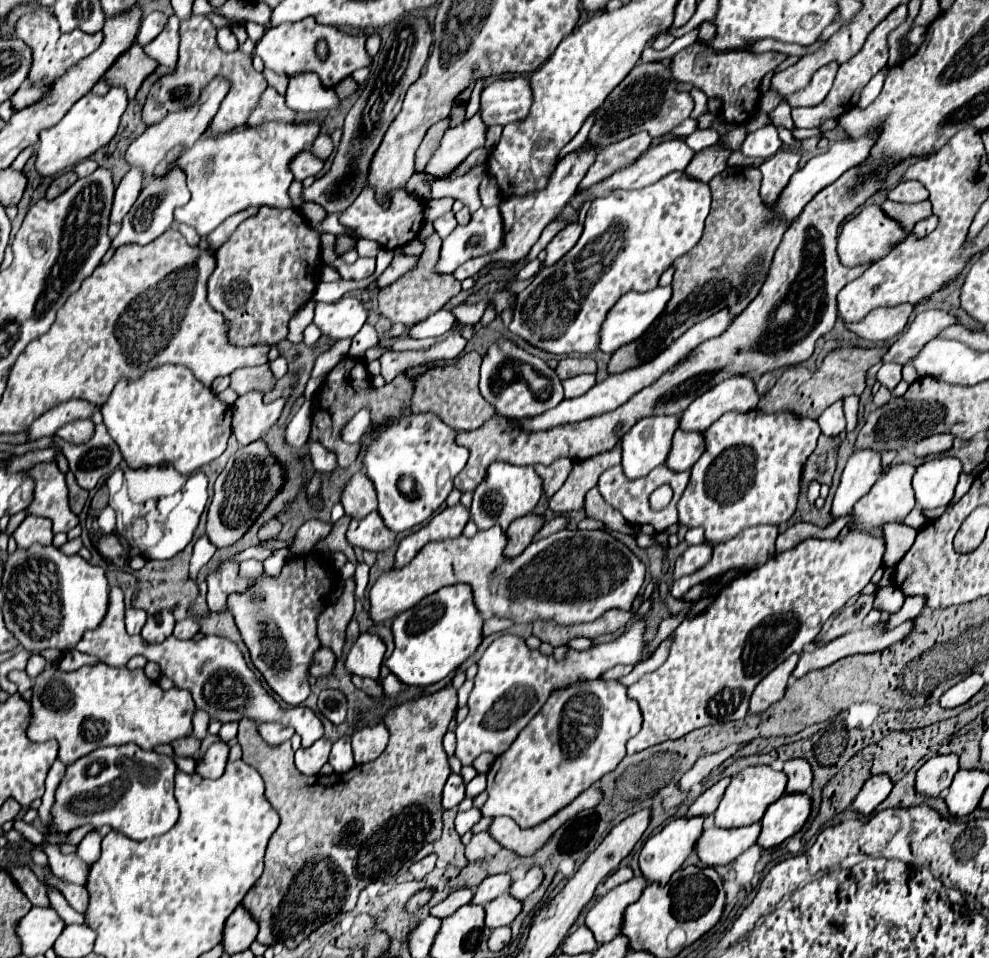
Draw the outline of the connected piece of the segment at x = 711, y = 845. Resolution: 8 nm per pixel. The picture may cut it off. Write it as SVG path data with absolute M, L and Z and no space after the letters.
M714 816L706 818L700 840L696 840L696 854L700 862L706 866L730 864L744 850L748 850L760 834L760 824L752 824L748 828L732 828L722 830L714 824Z

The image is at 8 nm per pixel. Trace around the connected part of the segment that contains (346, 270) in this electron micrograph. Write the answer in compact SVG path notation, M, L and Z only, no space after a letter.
M336 258L330 264L324 262L324 266L332 266L342 280L364 280L371 276L376 268L375 258L358 258L354 264L346 264L344 260Z

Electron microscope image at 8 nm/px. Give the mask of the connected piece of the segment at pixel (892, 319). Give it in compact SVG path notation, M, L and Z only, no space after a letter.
M900 304L894 308L876 308L872 312L868 312L868 316L864 316L864 320L854 322L854 324L846 324L846 330L854 332L856 336L870 340L870 342L882 342L888 338L898 336L906 322L908 316L912 312L910 304Z

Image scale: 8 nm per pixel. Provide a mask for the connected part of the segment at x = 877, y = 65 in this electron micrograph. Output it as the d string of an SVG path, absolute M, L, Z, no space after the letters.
M900 4L898 8L894 8L894 10L868 34L868 38L866 38L862 50L860 50L854 58L850 58L846 64L842 64L842 66L838 68L834 86L832 86L832 90L828 92L828 96L822 100L822 104L812 106L812 108L794 108L794 110L792 110L794 126L798 126L798 128L816 128L820 122L824 122L824 120L828 120L828 118L838 118L842 112L846 112L846 110L850 110L852 106L856 106L862 88L864 88L864 86L870 82L870 78L872 78L874 74L878 74L878 72L886 66L886 62L888 62L888 34L890 34L894 28L898 28L898 26L906 20L906 16L908 16L908 6L906 6L906 4Z

